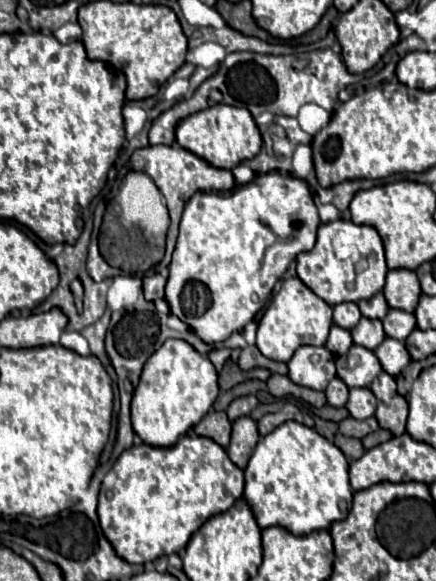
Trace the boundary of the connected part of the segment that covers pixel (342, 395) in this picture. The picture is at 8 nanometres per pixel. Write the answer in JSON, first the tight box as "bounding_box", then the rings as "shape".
{"bounding_box":[326,377,348,407],"shape":[[[334,377],[328,387],[326,387],[326,399],[328,399],[328,405],[332,407],[344,407],[346,401],[348,401],[348,387],[344,385],[342,379]]]}

